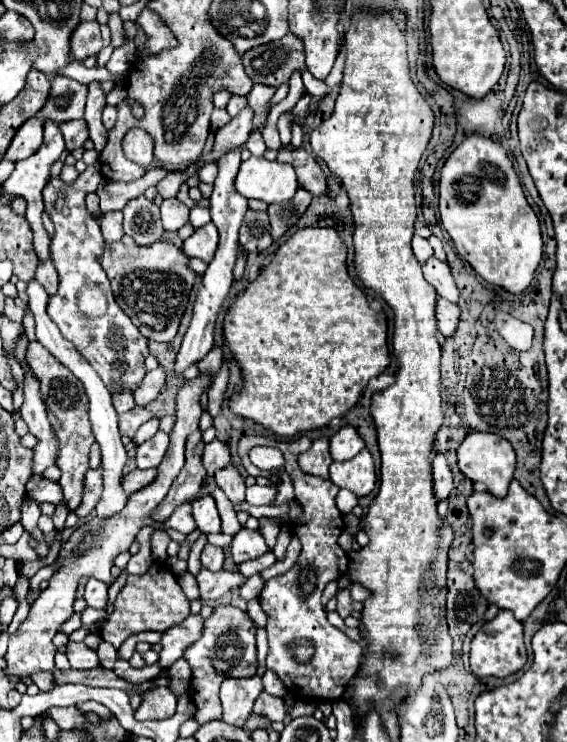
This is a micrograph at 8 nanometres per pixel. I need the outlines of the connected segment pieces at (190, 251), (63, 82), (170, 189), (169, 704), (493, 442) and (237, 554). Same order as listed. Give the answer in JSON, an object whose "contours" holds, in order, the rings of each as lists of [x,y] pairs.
{"contours":[[[[208,222],[206,226],[196,228],[194,234],[184,240],[182,250],[190,258],[200,258],[204,262],[210,262],[214,258],[216,246],[218,246],[218,230],[216,230],[214,222]]],[[[54,76],[50,98],[40,110],[40,114],[42,118],[54,120],[54,122],[68,122],[74,118],[82,118],[86,94],[88,94],[88,88],[84,84],[66,76]]],[[[186,172],[184,176],[178,176],[178,174],[170,174],[170,176],[162,178],[162,180],[156,184],[156,188],[158,188],[158,194],[160,194],[162,198],[176,198],[180,184],[182,184],[184,180],[188,180],[188,176],[190,176],[190,174]]],[[[156,688],[142,698],[140,708],[134,712],[136,720],[164,720],[176,712],[176,696],[170,688]]],[[[470,432],[458,446],[458,466],[472,482],[484,482],[490,494],[504,498],[514,478],[516,452],[506,438],[500,438],[492,432]]],[[[242,528],[234,540],[232,540],[232,546],[230,546],[230,552],[232,552],[232,558],[236,564],[242,564],[246,560],[254,560],[258,556],[264,556],[270,552],[270,548],[266,546],[264,538],[260,536],[260,532],[256,530],[248,530],[248,528]]]]}

